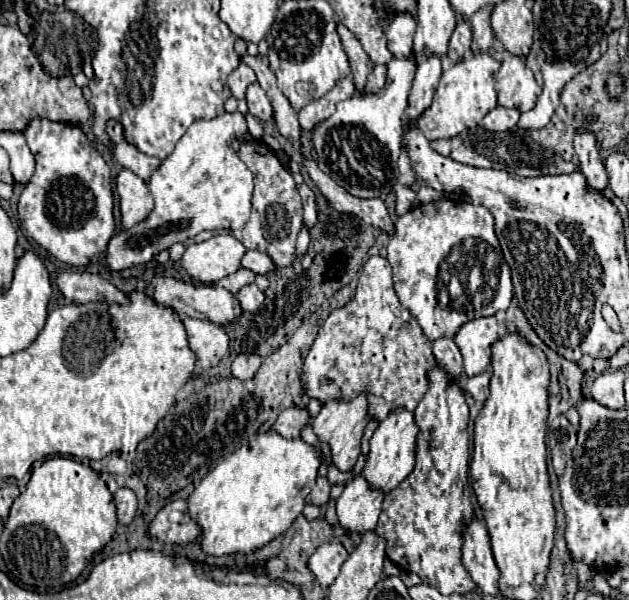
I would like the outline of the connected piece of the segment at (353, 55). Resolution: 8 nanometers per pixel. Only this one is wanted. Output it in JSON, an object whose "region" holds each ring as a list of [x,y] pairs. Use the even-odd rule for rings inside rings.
{"region":[[[337,25],[337,33],[341,37],[341,43],[343,43],[343,49],[349,57],[349,63],[351,63],[351,71],[353,71],[353,83],[357,87],[357,91],[363,93],[365,89],[365,81],[367,81],[367,75],[371,73],[373,69],[373,63],[369,59],[369,55],[365,53],[365,49],[359,45],[355,33],[351,33],[345,25]]]}

